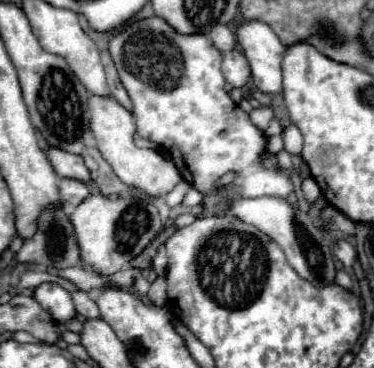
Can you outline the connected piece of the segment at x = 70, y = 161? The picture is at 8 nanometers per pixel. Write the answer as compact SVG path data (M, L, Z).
M47 147L47 157L59 177L77 179L77 181L91 185L91 173L79 155L73 155L73 153L55 149L55 147Z

